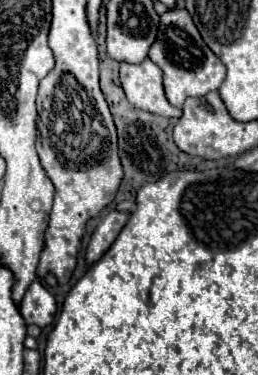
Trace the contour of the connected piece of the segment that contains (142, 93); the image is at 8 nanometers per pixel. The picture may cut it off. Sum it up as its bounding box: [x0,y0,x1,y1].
[119,58,181,118]

